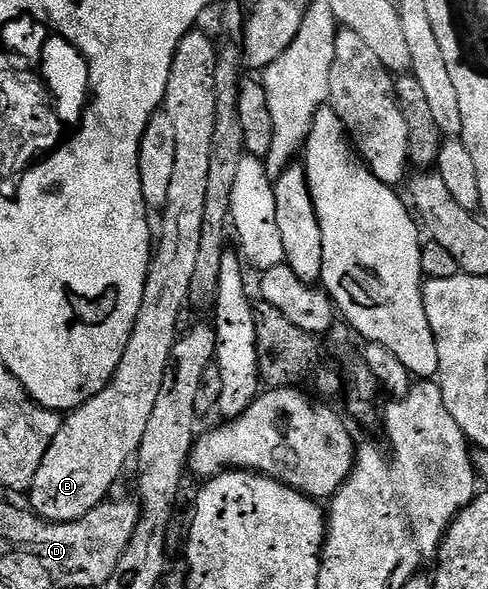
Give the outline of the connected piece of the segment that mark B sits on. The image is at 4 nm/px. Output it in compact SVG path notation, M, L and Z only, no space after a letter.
M196 28L187 33L181 40L181 44L177 44L177 52L173 56L173 68L169 68L169 84L167 91L163 97L162 109L169 116L169 120L173 120L173 133L177 136L177 150L175 159L173 160L173 180L169 183L169 200L167 205L162 207L163 214L163 231L158 231L157 234L157 249L151 256L151 267L147 273L145 280L145 296L141 300L141 312L137 312L137 324L133 324L133 332L129 336L129 344L125 344L125 356L121 356L121 364L117 364L117 372L113 372L113 376L109 380L109 384L98 394L89 399L85 404L78 406L76 410L70 411L63 418L61 428L57 432L57 436L53 436L53 440L49 444L49 448L45 452L45 460L41 460L41 468L37 468L37 476L33 476L33 484L29 491L31 503L30 509L34 511L38 517L44 522L72 522L81 516L85 516L93 508L97 508L102 502L108 501L111 489L115 486L115 481L123 474L123 469L127 466L127 461L134 459L139 453L139 445L145 437L145 428L149 424L149 415L153 412L155 401L157 401L157 392L161 392L161 380L165 380L165 368L169 364L169 356L173 352L177 339L180 337L177 330L177 316L181 310L189 306L189 284L193 284L193 271L197 265L197 255L199 245L201 245L201 224L205 224L205 187L209 184L209 156L213 152L213 124L217 116L217 92L215 91L215 69L217 68L217 60L219 59L219 50L215 42L207 34L202 34L202 29Z

